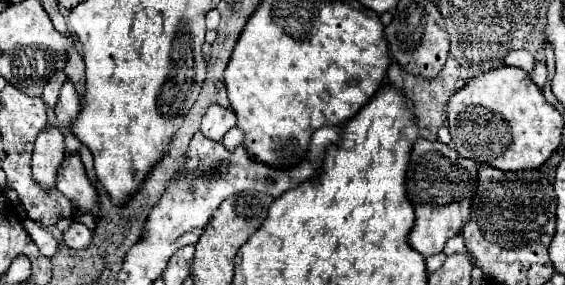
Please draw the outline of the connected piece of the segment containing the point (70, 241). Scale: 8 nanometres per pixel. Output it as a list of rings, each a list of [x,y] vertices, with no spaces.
[[[76,222],[62,234],[62,242],[66,246],[70,246],[72,250],[88,248],[92,244],[92,238],[94,238],[92,230],[88,230],[84,224],[76,224]]]

